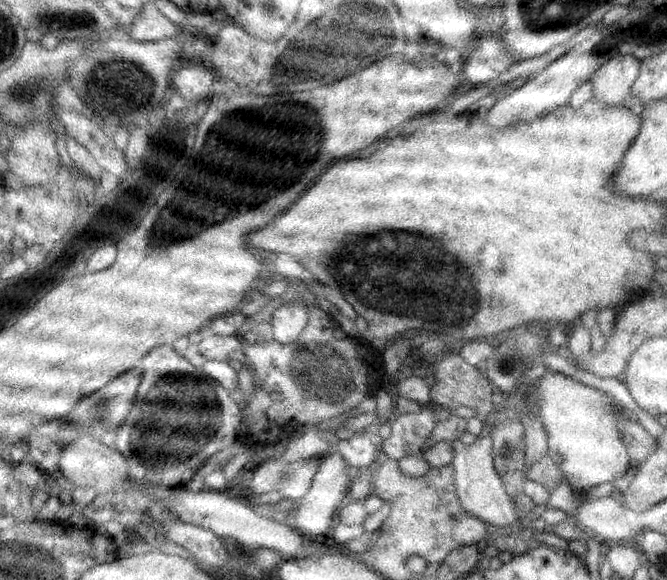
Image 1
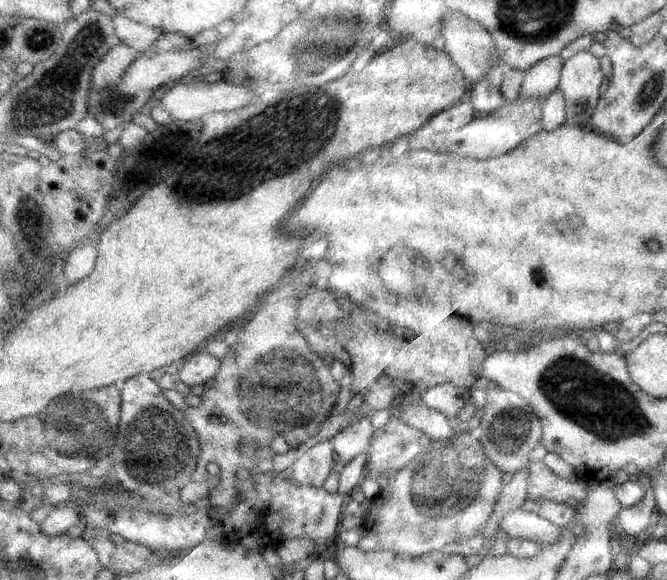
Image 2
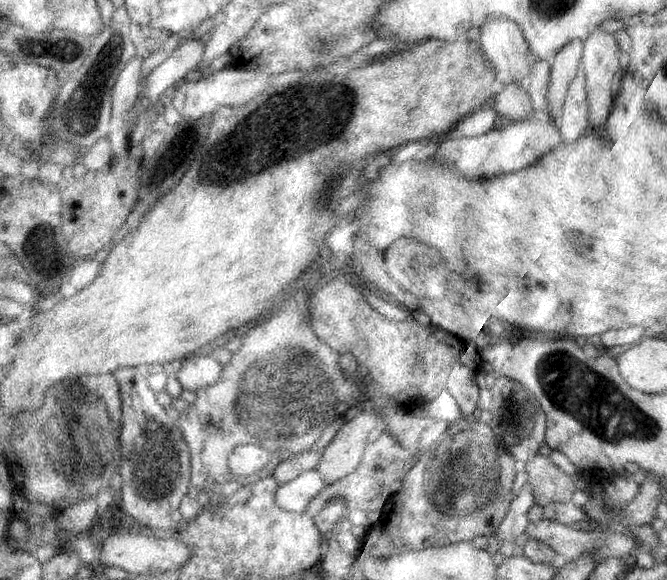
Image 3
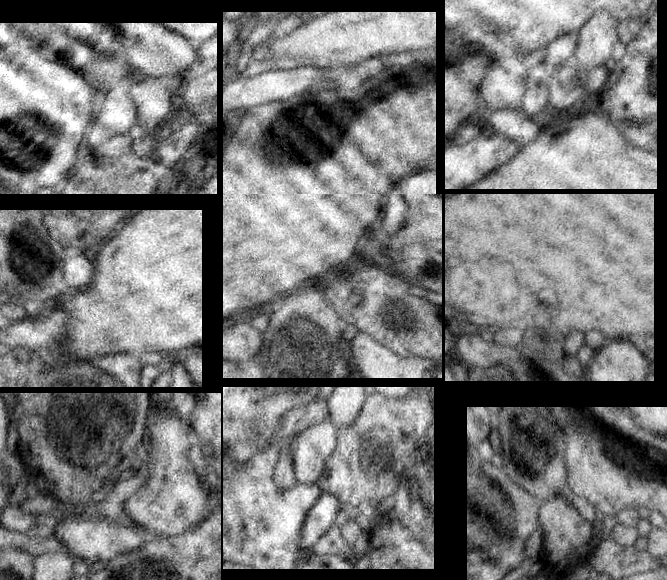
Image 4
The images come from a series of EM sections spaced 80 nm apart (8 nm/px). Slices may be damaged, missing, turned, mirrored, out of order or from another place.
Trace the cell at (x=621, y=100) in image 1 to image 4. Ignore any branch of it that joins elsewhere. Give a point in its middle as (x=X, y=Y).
(x=597, y=40)

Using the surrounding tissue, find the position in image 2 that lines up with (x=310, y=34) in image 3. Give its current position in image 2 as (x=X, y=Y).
(x=311, y=46)

